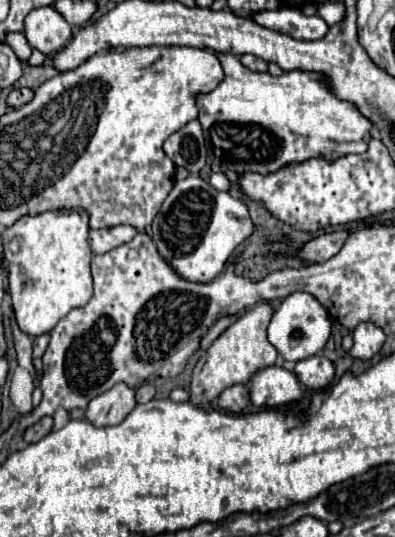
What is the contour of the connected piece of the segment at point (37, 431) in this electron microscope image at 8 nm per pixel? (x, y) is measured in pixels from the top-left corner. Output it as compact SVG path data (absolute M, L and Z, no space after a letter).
M43 417L37 425L31 425L31 427L25 429L25 441L27 443L41 441L51 431L51 425L53 425L53 419L51 417Z

